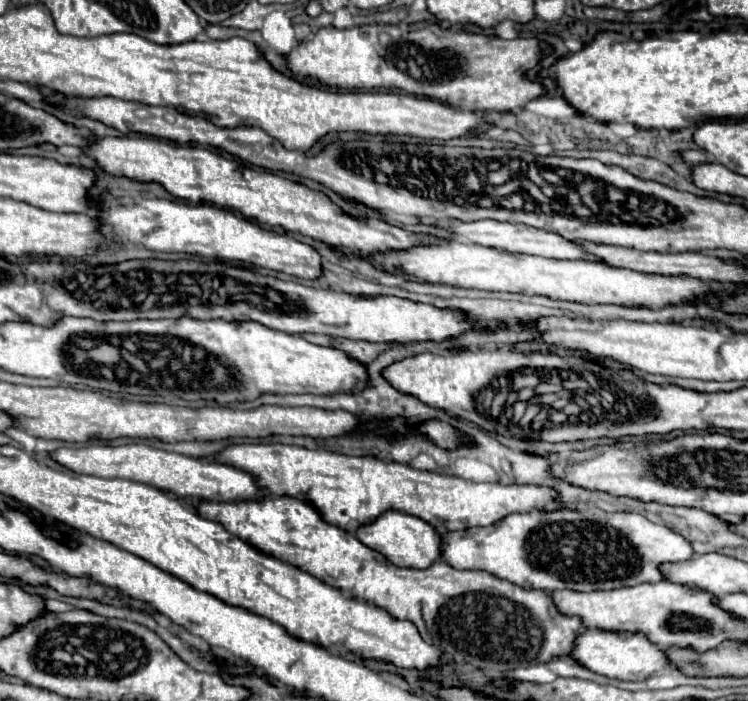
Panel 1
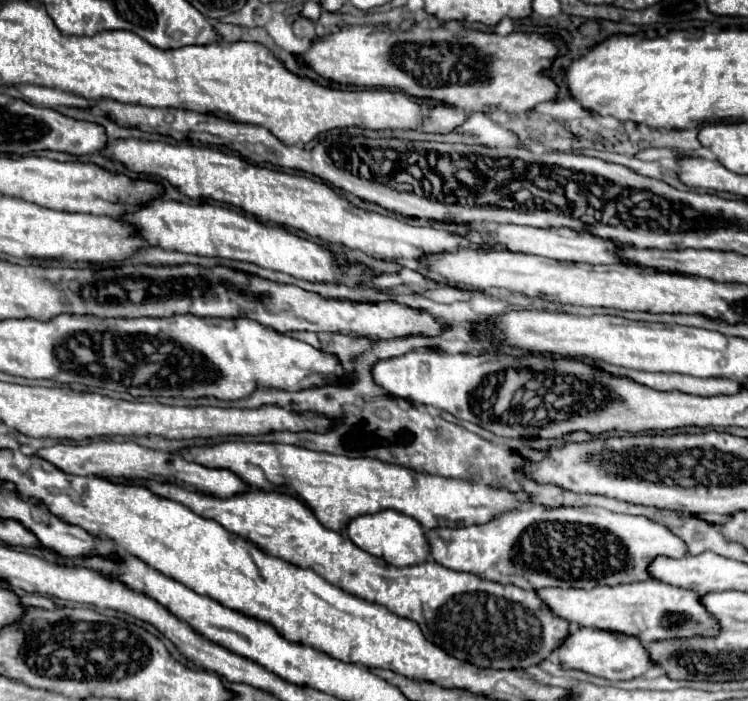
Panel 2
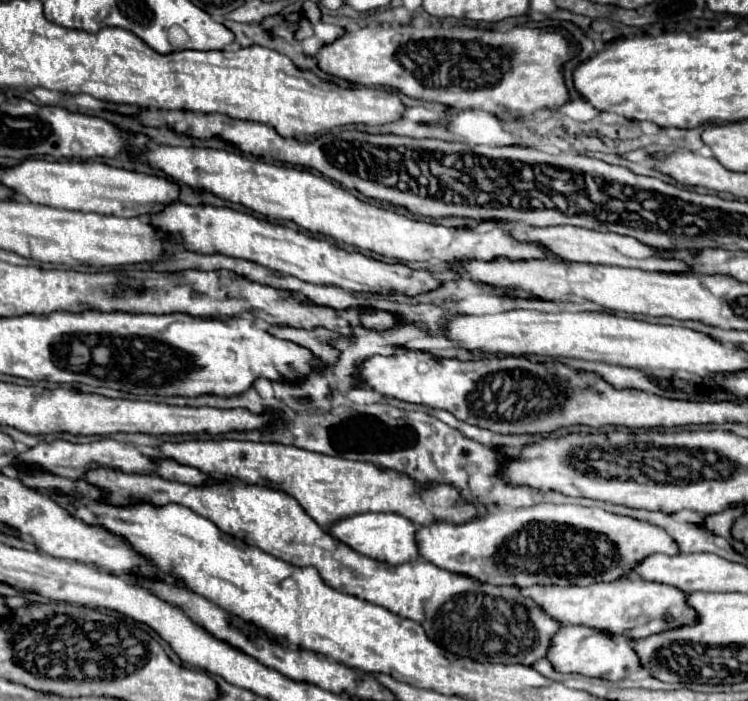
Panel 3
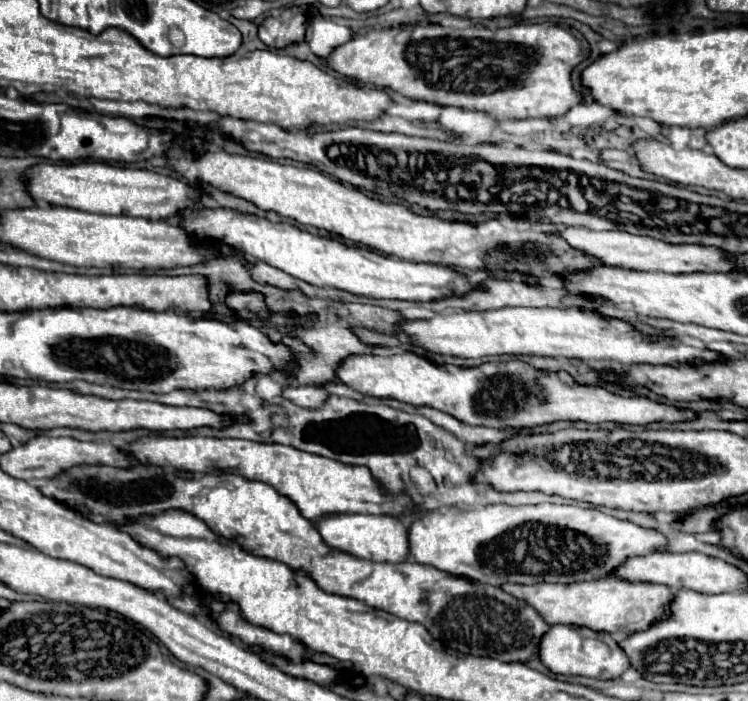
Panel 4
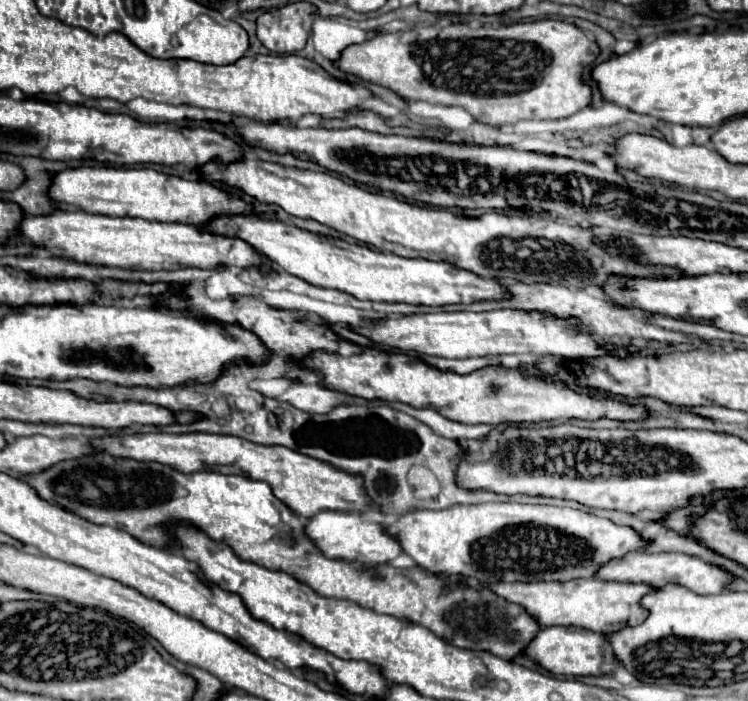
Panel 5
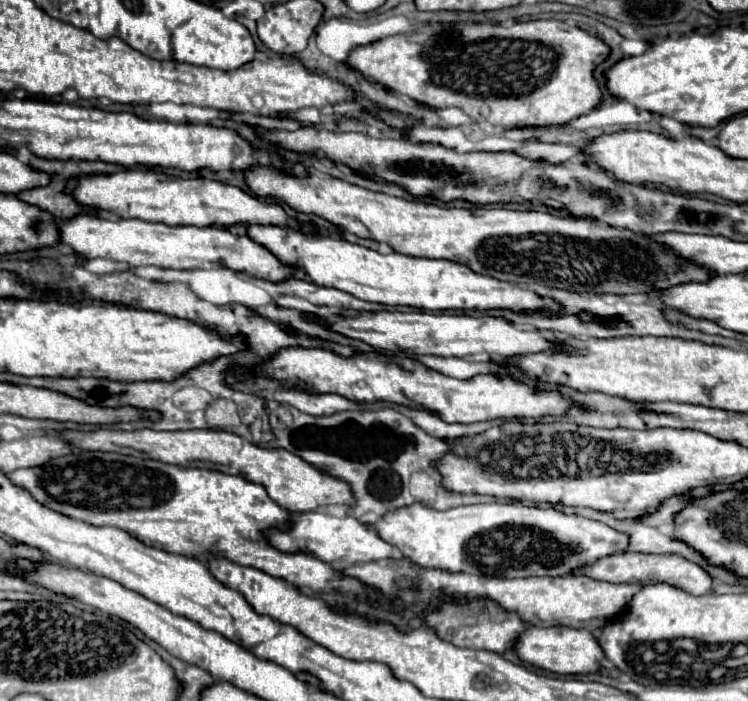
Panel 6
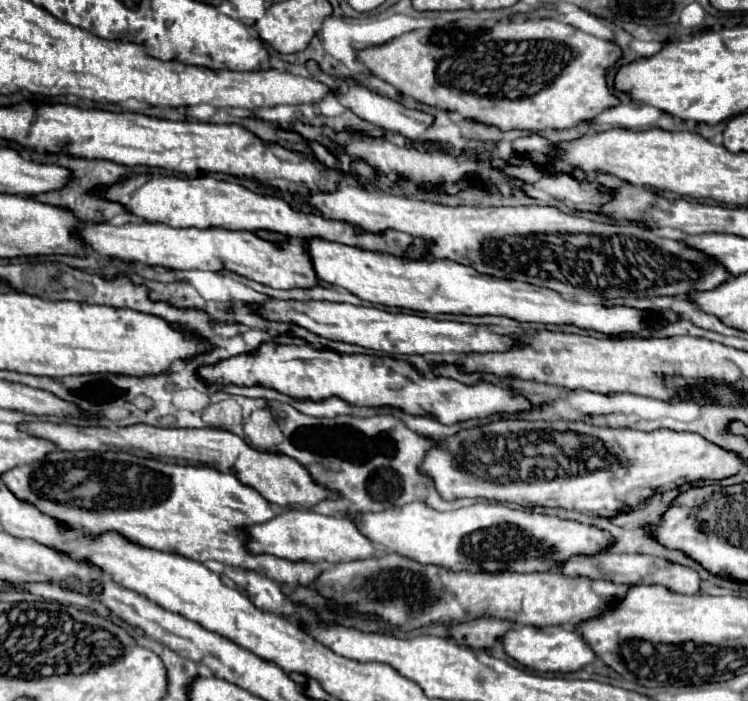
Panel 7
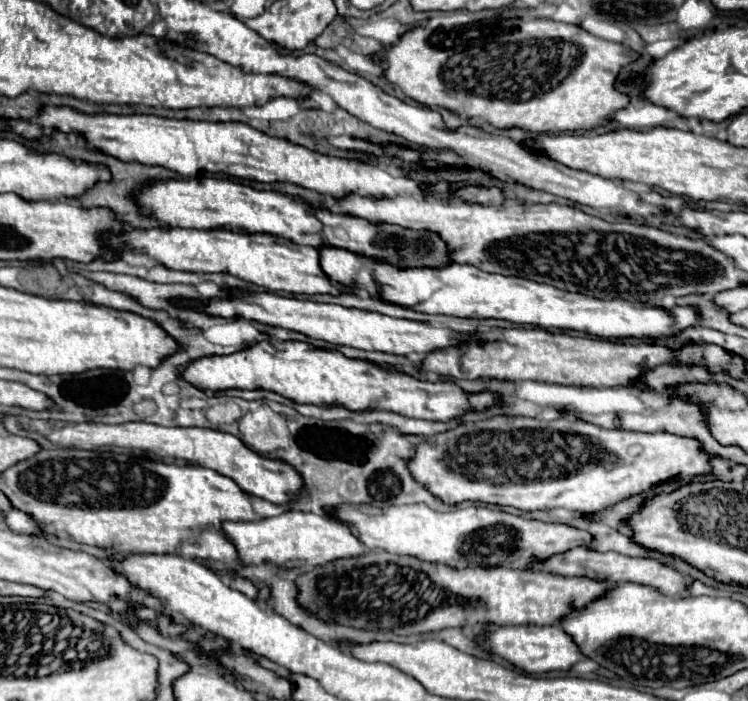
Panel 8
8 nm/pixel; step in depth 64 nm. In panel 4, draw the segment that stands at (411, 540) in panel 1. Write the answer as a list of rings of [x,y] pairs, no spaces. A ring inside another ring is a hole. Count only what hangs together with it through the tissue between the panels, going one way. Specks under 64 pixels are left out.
[[[334,514],[324,516],[318,524],[318,532],[322,538],[338,550],[346,550],[358,558],[374,560],[374,562],[402,562],[410,556],[408,544],[408,526],[402,518],[388,516],[388,514]]]

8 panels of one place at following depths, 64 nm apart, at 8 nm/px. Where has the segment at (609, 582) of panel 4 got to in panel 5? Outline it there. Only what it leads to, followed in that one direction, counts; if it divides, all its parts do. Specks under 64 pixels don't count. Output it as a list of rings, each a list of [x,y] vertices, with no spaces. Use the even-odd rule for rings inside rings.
[[[580,578],[578,582],[496,582],[490,586],[508,602],[524,606],[540,626],[580,626],[586,630],[614,634],[624,626],[638,626],[648,618],[648,610],[640,604],[646,594],[656,592],[654,586],[610,582],[602,578]]]

